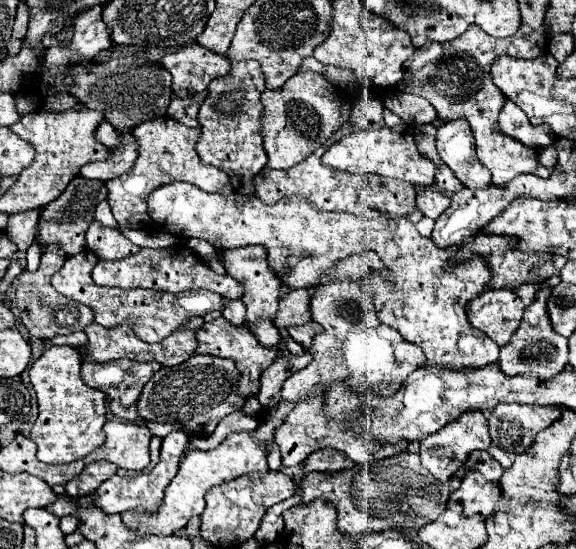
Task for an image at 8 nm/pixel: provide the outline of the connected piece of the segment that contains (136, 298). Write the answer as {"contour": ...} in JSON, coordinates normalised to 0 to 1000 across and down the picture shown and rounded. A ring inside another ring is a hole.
{"contour":[[[153,454],[135,464],[118,468],[115,479],[97,494],[97,501],[90,501],[90,523],[104,530],[111,541],[122,541],[135,552],[153,556],[163,566],[163,588],[177,596],[194,599],[226,585],[236,614],[243,614],[253,625],[274,625],[330,577],[354,577],[354,570],[389,559],[385,541],[368,530],[316,530],[302,537],[302,534],[281,534],[281,530],[264,530],[264,526],[219,530],[208,523],[174,523],[156,505],[167,483],[167,472],[170,468]]]}

